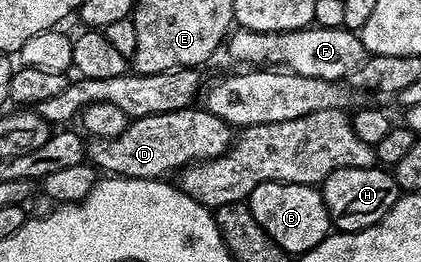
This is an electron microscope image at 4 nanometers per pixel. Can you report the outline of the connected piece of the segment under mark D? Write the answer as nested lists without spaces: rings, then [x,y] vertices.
[[[200,105],[186,109],[174,109],[174,113],[154,113],[150,117],[142,117],[129,122],[126,129],[118,137],[89,138],[86,143],[86,159],[96,168],[97,172],[107,173],[121,179],[159,179],[168,174],[179,173],[192,163],[205,163],[227,151],[234,138],[233,128],[222,117],[210,113]]]

